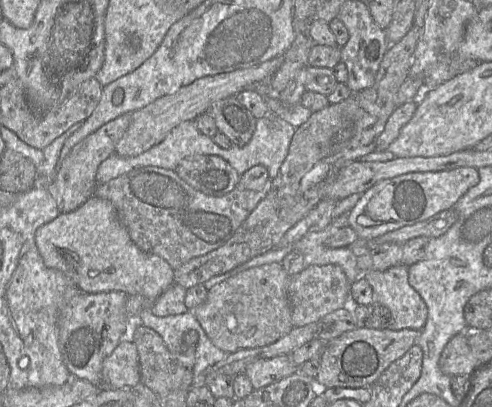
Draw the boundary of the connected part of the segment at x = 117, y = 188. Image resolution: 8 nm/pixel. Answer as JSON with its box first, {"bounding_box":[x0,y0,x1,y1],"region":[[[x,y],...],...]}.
{"bounding_box":[94,167,272,270],"region":[[[140,167],[105,184],[98,184],[94,195],[112,203],[120,222],[127,229],[132,241],[141,250],[160,256],[168,262],[173,270],[176,270],[191,259],[203,256],[224,245],[258,203],[265,198],[271,185],[272,179],[268,179],[260,190],[252,191],[236,187],[223,196],[214,197],[190,186],[174,170]]]}

